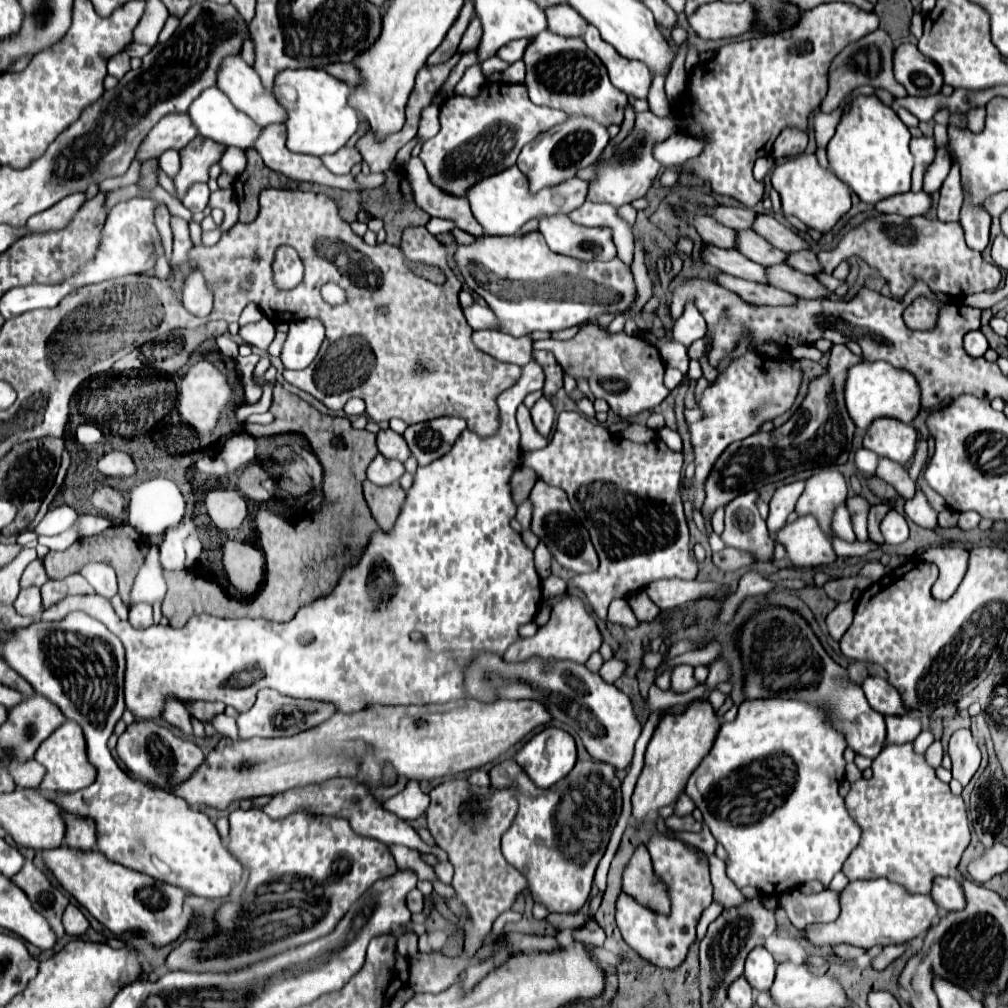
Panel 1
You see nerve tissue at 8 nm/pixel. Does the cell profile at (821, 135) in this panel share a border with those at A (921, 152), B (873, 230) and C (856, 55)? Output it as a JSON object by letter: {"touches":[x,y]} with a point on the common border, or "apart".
{"A":"apart","B":"apart","C":{"touches":[836,108]}}

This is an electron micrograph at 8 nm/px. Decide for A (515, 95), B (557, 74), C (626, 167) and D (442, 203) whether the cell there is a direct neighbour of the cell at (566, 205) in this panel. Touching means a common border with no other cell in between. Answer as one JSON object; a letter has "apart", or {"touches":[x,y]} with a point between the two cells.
{"A":{"touches":[487,177]},"B":"apart","C":{"touches":[587,189]},"D":{"touches":[473,215]}}

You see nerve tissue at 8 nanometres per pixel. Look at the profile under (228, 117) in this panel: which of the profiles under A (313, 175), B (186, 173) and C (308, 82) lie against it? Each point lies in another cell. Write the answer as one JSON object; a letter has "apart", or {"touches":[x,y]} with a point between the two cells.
{"A":{"touches":[257,137]},"B":{"touches":[213,139]},"C":"apart"}

